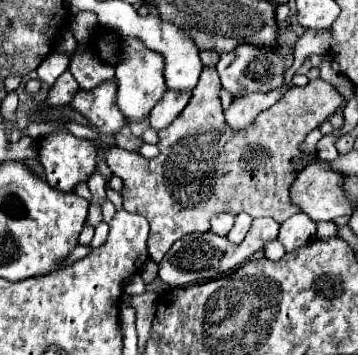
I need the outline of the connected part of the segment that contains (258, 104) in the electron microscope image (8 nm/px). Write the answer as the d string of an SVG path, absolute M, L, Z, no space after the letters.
M293 69L287 71L287 77L285 77L287 83L285 83L283 87L275 89L275 91L269 91L269 93L251 93L251 95L233 97L233 103L225 109L225 119L227 119L227 123L229 123L235 131L251 125L253 119L255 119L261 111L269 109L269 107L275 103L275 99L279 99L279 97L287 91L287 87L291 85L293 73L295 73Z

